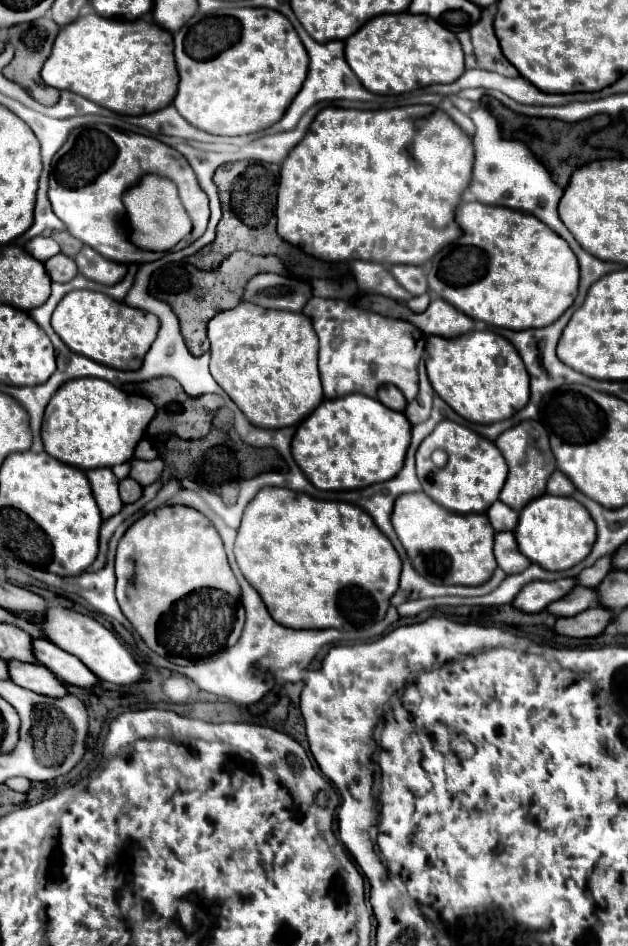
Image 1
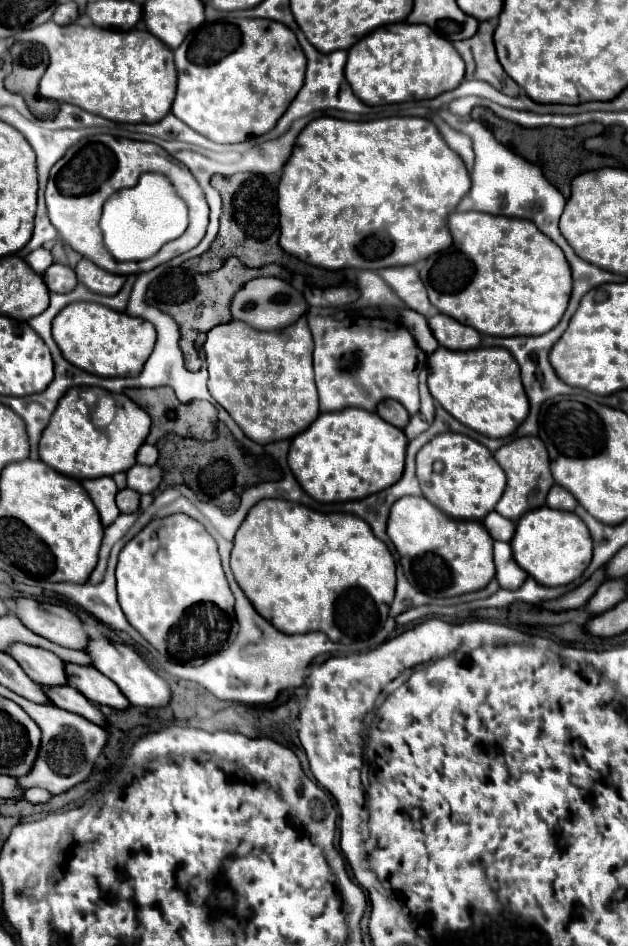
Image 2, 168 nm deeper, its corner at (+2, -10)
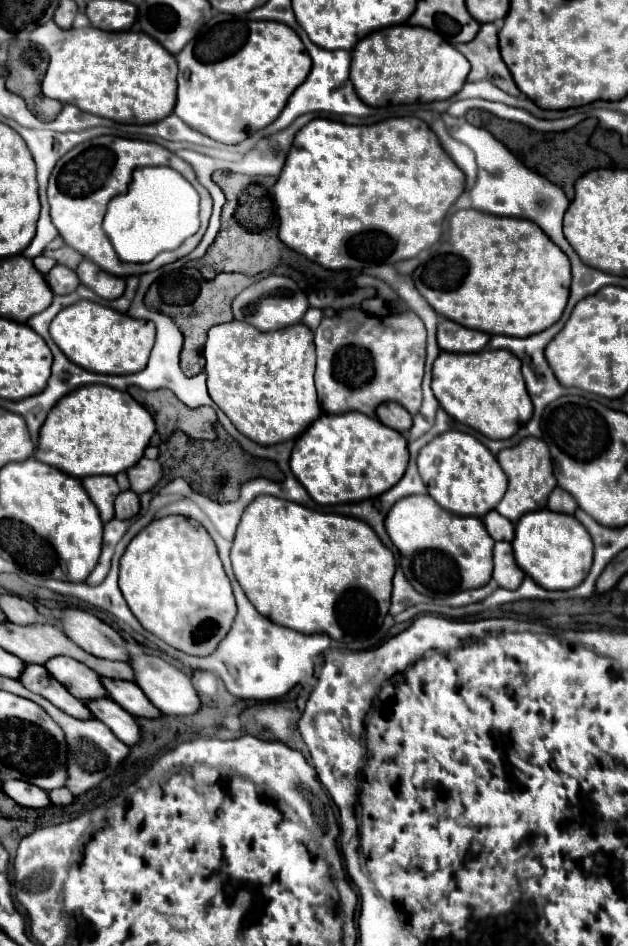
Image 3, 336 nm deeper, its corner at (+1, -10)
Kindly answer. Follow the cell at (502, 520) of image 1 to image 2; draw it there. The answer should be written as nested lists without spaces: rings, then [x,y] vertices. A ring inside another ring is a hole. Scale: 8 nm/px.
[[[490,512],[482,524],[486,526],[488,534],[494,538],[494,540],[502,540],[502,542],[510,542],[512,536],[514,536],[514,528],[516,524],[504,516],[500,516],[498,512]]]

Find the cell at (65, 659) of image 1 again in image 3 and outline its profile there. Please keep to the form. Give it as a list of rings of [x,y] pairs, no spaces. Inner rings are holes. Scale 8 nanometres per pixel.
[[[101,678],[103,686],[109,692],[109,698],[113,698],[119,706],[127,708],[127,712],[131,712],[133,716],[141,716],[141,718],[159,718],[163,716],[159,712],[159,708],[155,708],[149,698],[143,694],[143,690],[139,686],[135,686],[135,682],[125,682],[125,680],[111,680],[111,678]]]

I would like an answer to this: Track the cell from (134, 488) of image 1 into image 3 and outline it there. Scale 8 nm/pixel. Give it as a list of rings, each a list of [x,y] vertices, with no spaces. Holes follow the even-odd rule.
[[[127,490],[115,498],[115,518],[117,520],[129,520],[137,516],[137,512],[139,512],[139,496],[135,492]]]

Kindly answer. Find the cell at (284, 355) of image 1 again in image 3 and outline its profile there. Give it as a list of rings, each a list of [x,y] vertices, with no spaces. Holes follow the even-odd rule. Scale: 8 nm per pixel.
[[[227,322],[217,324],[209,330],[209,338],[205,344],[205,372],[207,372],[207,388],[211,400],[229,416],[233,426],[247,436],[249,440],[273,446],[287,440],[295,440],[309,428],[313,420],[319,418],[321,408],[317,400],[317,391],[313,374],[316,369],[316,350],[313,344],[313,332],[305,324],[295,324],[291,328],[283,328],[279,332],[259,332],[247,322]]]

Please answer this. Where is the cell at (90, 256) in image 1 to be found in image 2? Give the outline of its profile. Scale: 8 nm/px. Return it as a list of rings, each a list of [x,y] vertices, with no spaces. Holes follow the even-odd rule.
[[[82,258],[78,264],[76,264],[76,276],[78,276],[78,282],[82,282],[88,290],[96,292],[96,294],[104,294],[104,296],[114,296],[122,284],[126,282],[124,276],[118,276],[118,274],[110,274],[102,268],[98,268],[96,264],[92,264],[90,260]]]

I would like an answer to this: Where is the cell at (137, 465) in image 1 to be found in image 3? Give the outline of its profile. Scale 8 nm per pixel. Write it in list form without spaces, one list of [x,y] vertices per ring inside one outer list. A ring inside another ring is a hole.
[[[141,458],[133,468],[127,470],[129,482],[131,482],[131,490],[135,494],[143,494],[147,490],[151,490],[159,478],[161,478],[161,464],[157,460],[149,460],[149,458]]]

